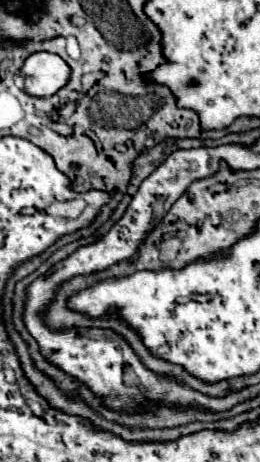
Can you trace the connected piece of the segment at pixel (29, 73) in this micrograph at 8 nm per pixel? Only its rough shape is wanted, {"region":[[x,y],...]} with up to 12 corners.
{"region":[[40,51],[24,61],[26,93],[50,97],[68,83],[70,67]]}

